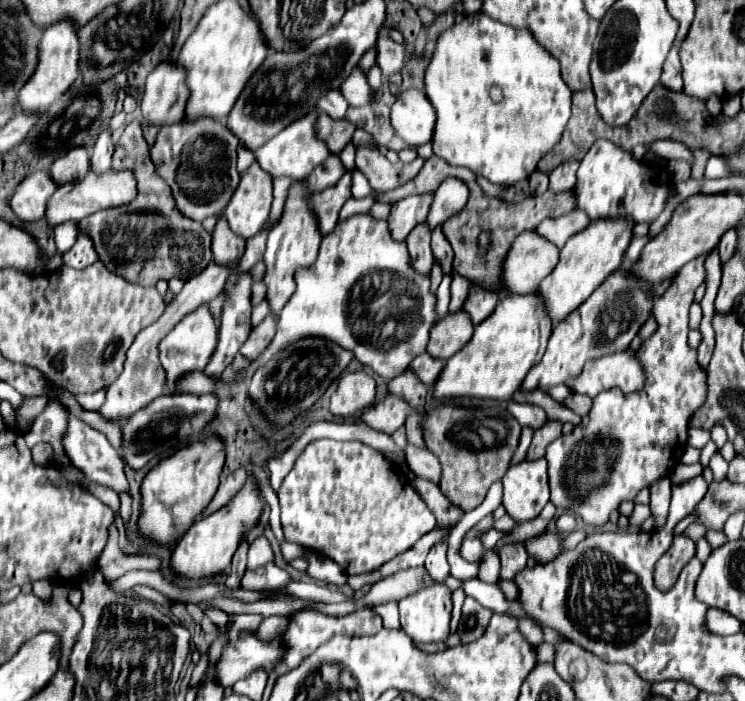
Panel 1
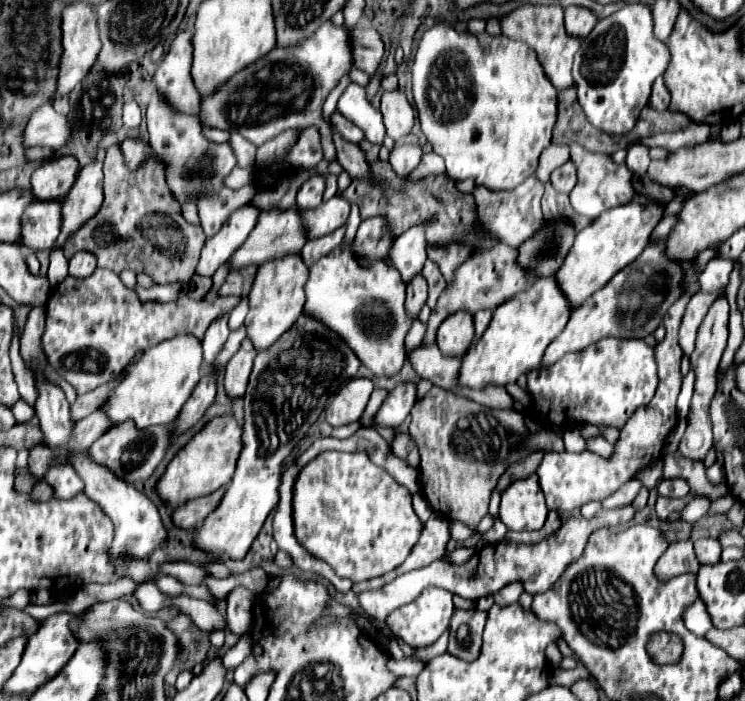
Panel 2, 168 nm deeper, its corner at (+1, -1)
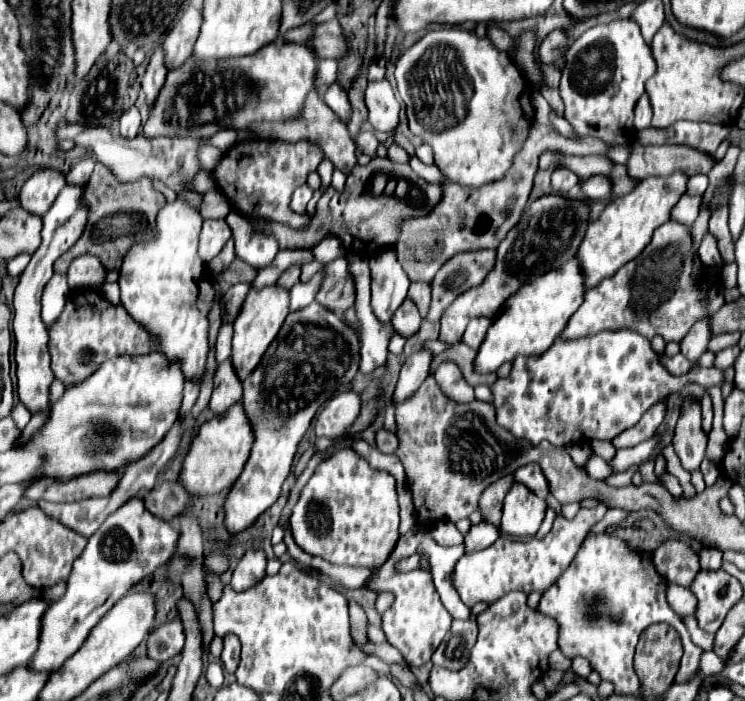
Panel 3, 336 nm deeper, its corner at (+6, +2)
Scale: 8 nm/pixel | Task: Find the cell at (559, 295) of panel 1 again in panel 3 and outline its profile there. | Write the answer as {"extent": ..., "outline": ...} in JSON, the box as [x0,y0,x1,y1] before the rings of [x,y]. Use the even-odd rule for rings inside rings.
{"extent":[578,172,688,290],"outline":[[[680,172],[670,178],[644,178],[630,194],[614,198],[614,202],[610,202],[610,206],[602,210],[600,218],[588,226],[586,236],[578,248],[578,262],[584,270],[586,290],[598,286],[604,278],[616,274],[618,268],[622,268],[626,262],[630,262],[644,250],[644,246],[652,238],[652,232],[670,220],[670,210],[686,192],[686,182],[688,178]]]}

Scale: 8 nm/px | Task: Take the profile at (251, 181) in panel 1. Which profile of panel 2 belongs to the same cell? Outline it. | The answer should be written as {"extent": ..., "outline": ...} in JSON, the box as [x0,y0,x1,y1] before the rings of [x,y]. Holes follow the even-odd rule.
{"extent":[195,205,259,277],"outline":[[[245,205],[245,207],[237,209],[223,223],[219,233],[215,233],[213,237],[209,237],[205,241],[205,247],[201,251],[201,259],[199,259],[195,273],[213,277],[215,271],[245,243],[245,237],[249,237],[249,233],[253,231],[257,217],[259,217],[259,211],[253,205]]]}

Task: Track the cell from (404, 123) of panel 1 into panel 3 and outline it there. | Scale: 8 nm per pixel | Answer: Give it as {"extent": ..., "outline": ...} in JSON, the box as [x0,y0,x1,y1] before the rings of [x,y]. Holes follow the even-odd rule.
{"extent":[366,80,400,132],"outline":[[[388,80],[368,82],[366,106],[368,106],[368,120],[376,130],[390,132],[398,126],[400,102],[396,100]]]}

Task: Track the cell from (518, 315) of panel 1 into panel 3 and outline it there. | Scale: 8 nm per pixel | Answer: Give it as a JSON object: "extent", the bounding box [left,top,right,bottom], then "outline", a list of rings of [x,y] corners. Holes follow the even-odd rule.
{"extent":[474,258,584,374],"outline":[[[572,258],[566,264],[542,274],[538,280],[524,284],[516,294],[512,294],[502,310],[492,320],[484,342],[474,358],[476,374],[498,372],[504,362],[512,362],[516,356],[540,356],[544,354],[564,330],[568,318],[578,310],[584,296],[582,272],[578,260]]]}

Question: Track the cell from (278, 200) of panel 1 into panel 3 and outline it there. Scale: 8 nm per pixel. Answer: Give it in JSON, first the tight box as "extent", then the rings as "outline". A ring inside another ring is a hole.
{"extent":[290,184,312,212],"outline":[[[304,184],[304,186],[300,186],[300,188],[294,190],[290,208],[292,208],[294,212],[306,212],[306,204],[310,202],[310,198],[312,198],[312,188],[310,188],[308,184]]]}

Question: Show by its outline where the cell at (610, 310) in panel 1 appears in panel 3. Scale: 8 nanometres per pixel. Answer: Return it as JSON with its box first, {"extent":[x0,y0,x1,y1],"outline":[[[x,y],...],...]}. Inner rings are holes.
{"extent":[560,220,714,342],"outline":[[[670,220],[654,232],[640,256],[624,264],[614,276],[602,280],[596,288],[586,290],[582,306],[572,314],[560,338],[584,338],[600,330],[630,328],[648,340],[660,334],[666,342],[680,342],[696,320],[708,316],[700,300],[712,284],[714,280],[708,280],[708,284],[692,280],[692,236],[684,224]]]}

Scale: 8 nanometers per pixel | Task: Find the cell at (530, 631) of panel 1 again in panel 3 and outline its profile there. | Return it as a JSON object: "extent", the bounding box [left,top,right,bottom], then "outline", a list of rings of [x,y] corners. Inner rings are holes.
{"extent":[548,650,570,672],"outline":[[[560,650],[552,652],[550,658],[548,658],[548,662],[550,662],[550,668],[554,668],[554,670],[562,670],[562,672],[566,672],[566,670],[570,668],[570,658],[566,658]]]}

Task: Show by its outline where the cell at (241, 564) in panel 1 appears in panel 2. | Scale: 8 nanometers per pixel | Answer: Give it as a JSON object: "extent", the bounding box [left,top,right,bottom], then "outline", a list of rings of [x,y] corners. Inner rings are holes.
{"extent":[227,587,253,637],"outline":[[[235,587],[227,597],[227,629],[243,637],[251,625],[251,609],[253,609],[253,593],[245,587]]]}

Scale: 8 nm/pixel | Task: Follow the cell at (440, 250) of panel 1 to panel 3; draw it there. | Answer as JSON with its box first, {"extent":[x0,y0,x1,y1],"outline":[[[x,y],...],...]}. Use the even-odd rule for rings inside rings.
{"extent":[408,282,432,318],"outline":[[[412,282],[408,290],[408,298],[412,298],[420,310],[420,316],[426,318],[428,306],[430,306],[430,290],[432,286],[428,282]]]}

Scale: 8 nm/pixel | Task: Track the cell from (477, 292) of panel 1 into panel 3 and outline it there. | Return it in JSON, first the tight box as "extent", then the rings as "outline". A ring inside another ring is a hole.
{"extent":[464,316,490,350],"outline":[[[478,316],[478,318],[474,318],[474,320],[470,320],[470,324],[468,324],[468,328],[466,328],[466,332],[464,332],[464,342],[470,346],[470,348],[474,348],[474,350],[478,350],[478,346],[480,346],[480,342],[484,340],[484,334],[486,334],[486,330],[488,330],[488,326],[490,326],[490,318],[484,318],[484,316]]]}

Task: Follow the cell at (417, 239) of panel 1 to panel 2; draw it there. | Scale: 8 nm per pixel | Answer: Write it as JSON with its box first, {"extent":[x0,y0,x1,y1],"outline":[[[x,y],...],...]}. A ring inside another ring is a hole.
{"extent":[405,273,427,319],"outline":[[[421,273],[407,285],[407,299],[405,299],[405,311],[407,311],[407,317],[411,319],[417,319],[419,317],[419,311],[423,309],[427,301],[427,285],[425,285],[425,279],[421,277]]]}

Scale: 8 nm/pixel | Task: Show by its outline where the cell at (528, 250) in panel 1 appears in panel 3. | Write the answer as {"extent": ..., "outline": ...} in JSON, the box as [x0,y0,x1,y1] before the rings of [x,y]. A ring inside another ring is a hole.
{"extent":[426,250,496,322],"outline":[[[494,250],[454,254],[432,280],[432,304],[426,320],[438,322],[442,312],[454,302],[454,298],[484,282],[484,278],[492,272],[494,264],[496,264]]]}

